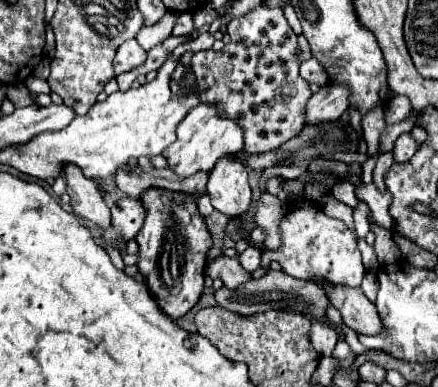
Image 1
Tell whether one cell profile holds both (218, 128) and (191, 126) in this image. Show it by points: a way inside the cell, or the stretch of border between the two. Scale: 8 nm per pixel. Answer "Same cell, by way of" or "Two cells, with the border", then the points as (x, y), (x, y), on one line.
Same cell, by way of (205, 129)

